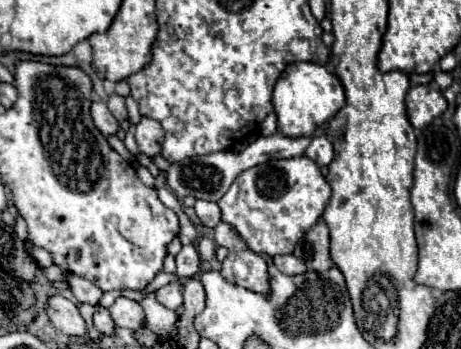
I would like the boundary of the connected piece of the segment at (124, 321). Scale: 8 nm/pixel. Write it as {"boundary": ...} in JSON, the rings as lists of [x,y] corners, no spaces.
{"boundary":[[[118,297],[116,303],[110,307],[110,315],[112,315],[116,327],[126,327],[130,331],[144,327],[142,305],[128,297]]]}

